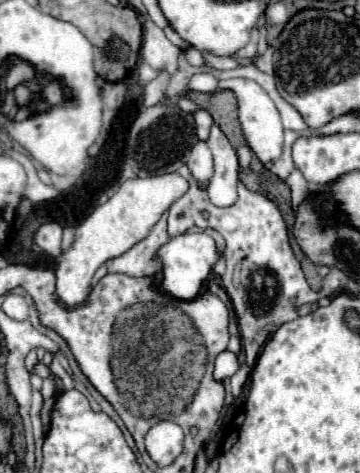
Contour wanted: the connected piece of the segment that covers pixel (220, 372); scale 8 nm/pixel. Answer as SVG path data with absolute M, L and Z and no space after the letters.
M224 351L224 353L220 353L218 355L218 359L216 359L216 367L214 367L214 379L218 379L218 381L222 381L222 379L228 379L228 377L232 377L236 371L238 371L238 357L236 357L236 353L232 353L232 351Z

